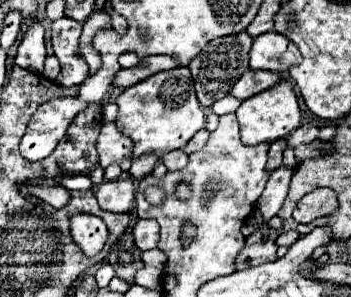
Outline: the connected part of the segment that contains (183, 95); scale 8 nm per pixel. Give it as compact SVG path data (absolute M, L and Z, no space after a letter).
M187 66L159 72L139 84L133 84L117 98L117 106L119 116L115 124L121 134L133 140L133 158L139 158L147 152L161 156L169 150L183 148L201 128L205 128L205 110L195 96L191 72Z

